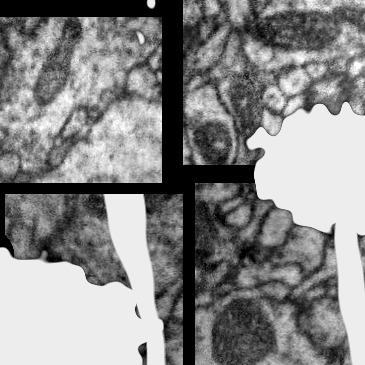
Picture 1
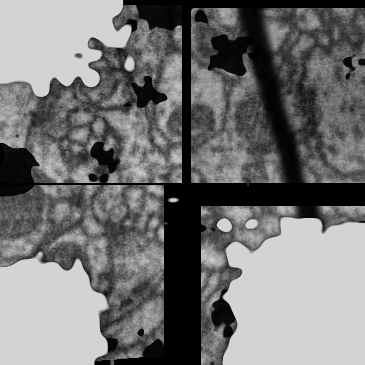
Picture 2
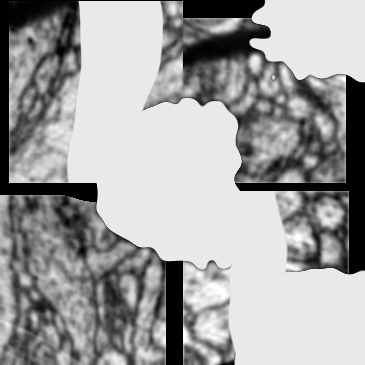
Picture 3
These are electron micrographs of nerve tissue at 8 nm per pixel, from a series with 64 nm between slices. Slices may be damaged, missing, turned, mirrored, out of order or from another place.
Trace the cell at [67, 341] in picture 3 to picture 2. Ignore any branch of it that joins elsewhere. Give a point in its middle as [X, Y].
[120, 97]

